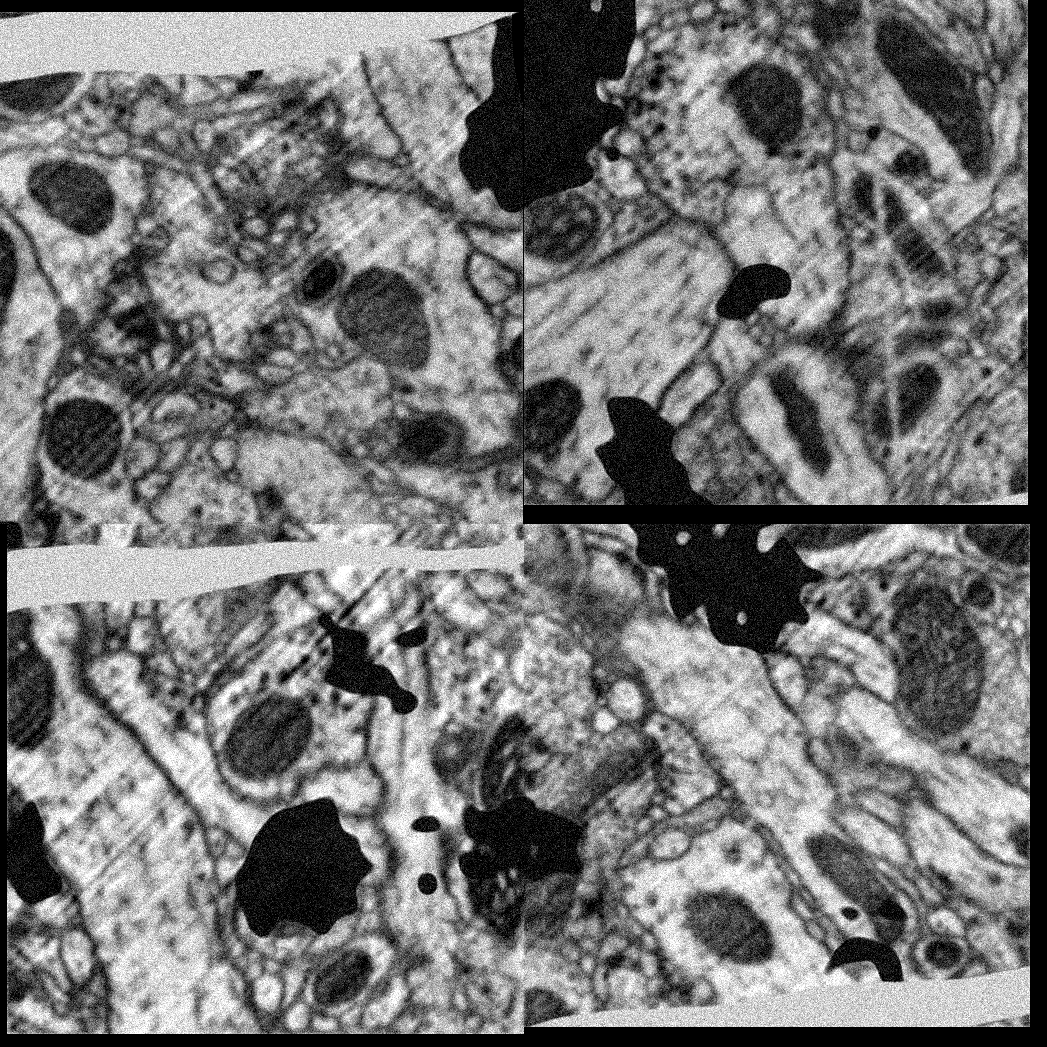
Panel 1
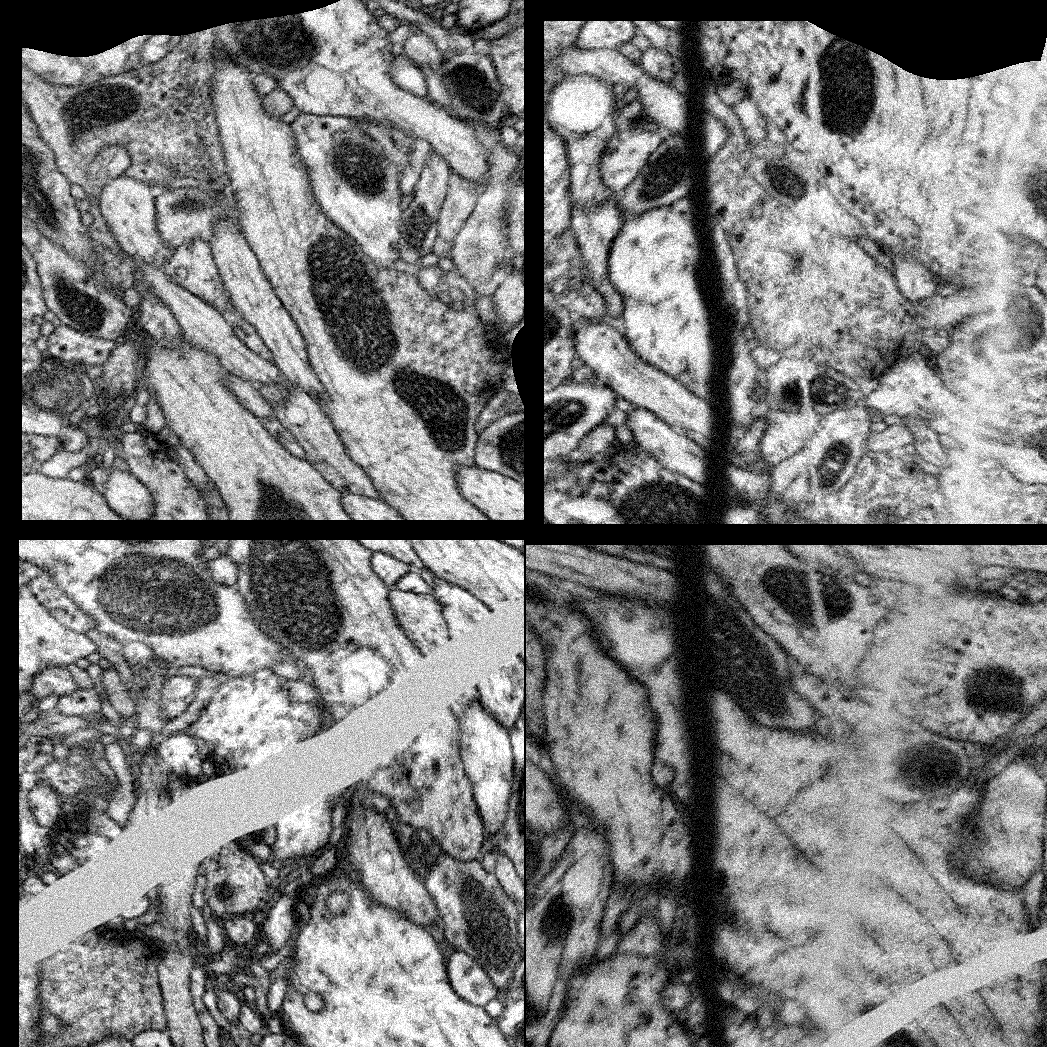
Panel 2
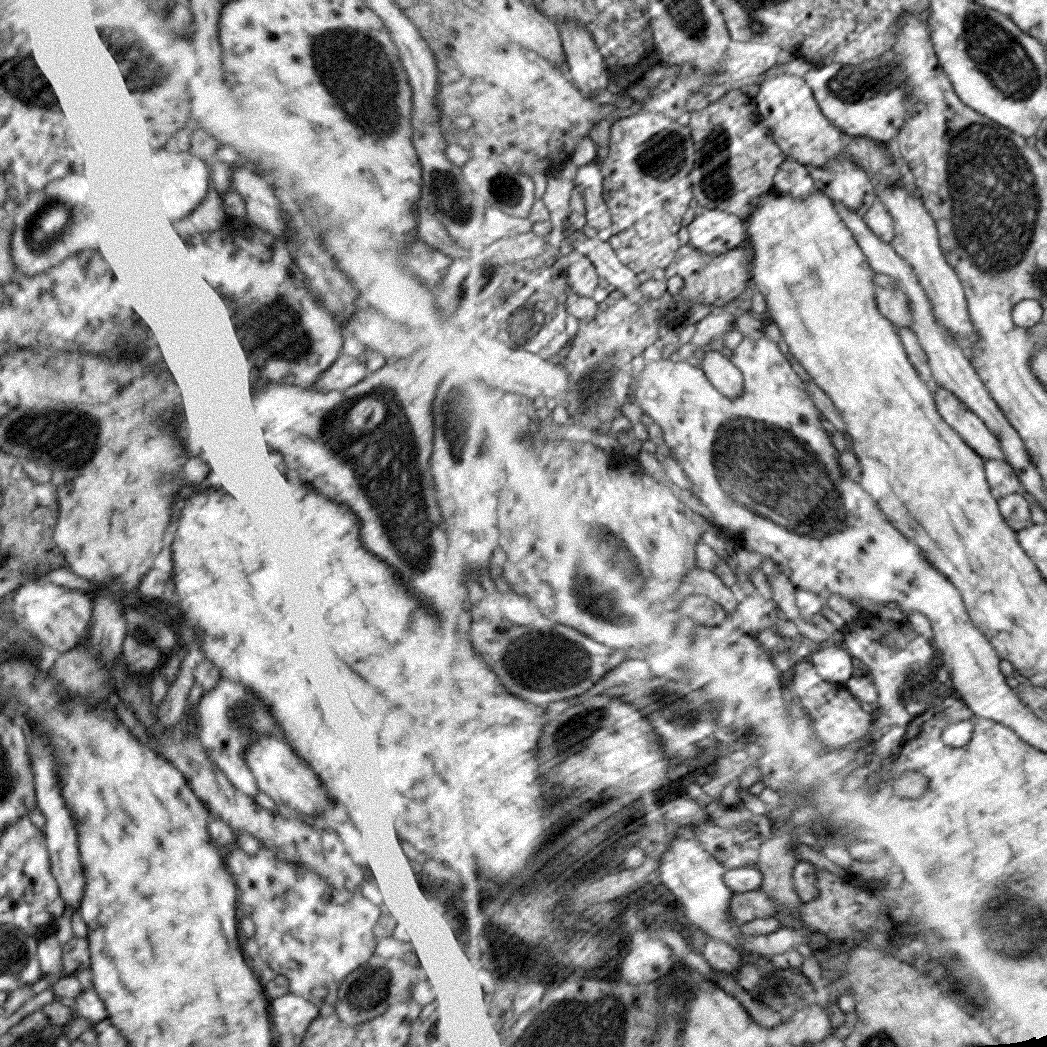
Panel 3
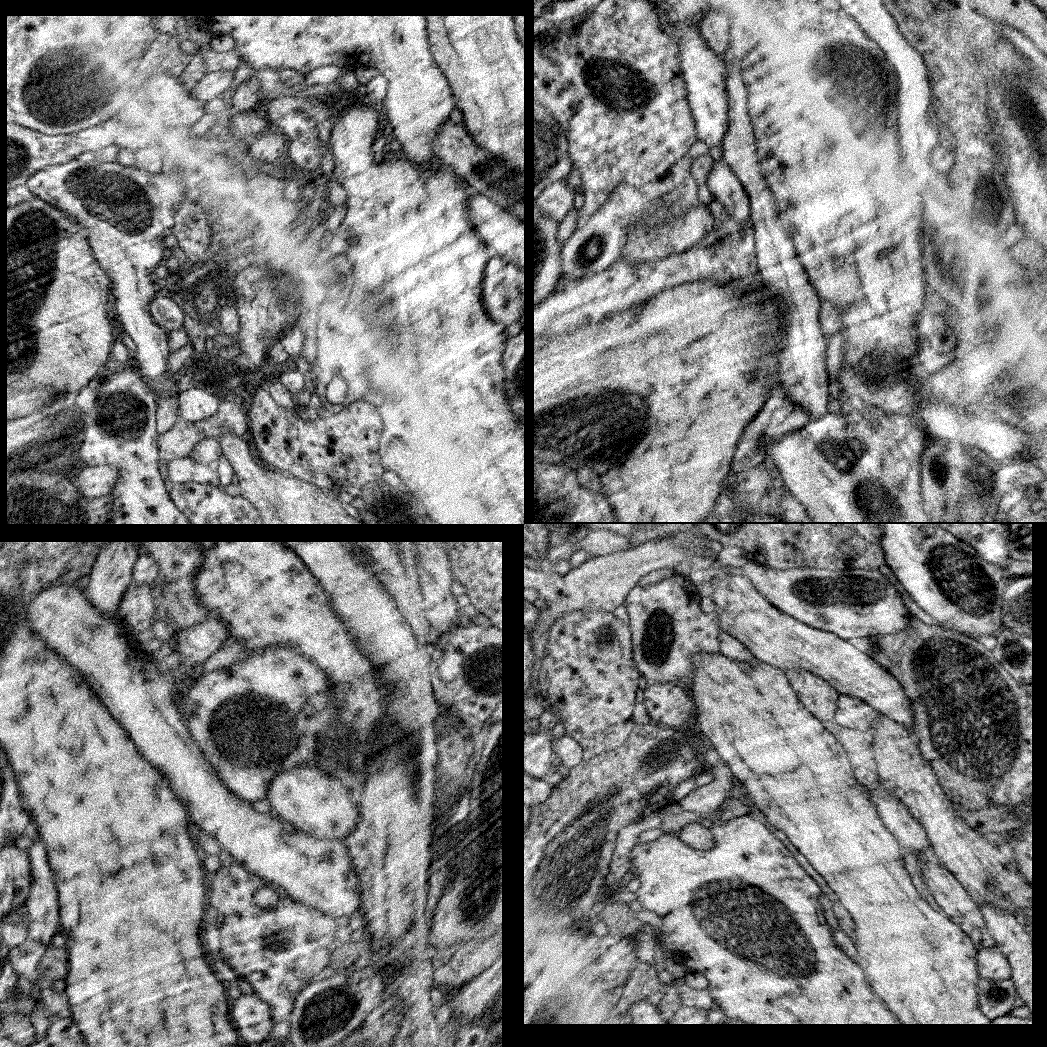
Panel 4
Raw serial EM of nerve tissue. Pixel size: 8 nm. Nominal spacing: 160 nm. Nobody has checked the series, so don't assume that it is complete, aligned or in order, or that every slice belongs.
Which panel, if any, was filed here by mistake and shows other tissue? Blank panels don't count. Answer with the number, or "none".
none

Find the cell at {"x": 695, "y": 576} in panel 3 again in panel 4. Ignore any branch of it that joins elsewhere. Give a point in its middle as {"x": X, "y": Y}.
{"x": 176, "y": 106}

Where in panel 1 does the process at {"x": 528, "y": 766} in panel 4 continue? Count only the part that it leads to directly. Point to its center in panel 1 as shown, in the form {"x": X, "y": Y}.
{"x": 1014, "y": 200}

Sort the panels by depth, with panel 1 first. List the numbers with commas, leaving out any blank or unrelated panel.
1, 4, 3, 2

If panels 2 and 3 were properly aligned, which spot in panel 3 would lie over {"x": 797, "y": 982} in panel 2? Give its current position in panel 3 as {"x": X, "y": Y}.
{"x": 413, "y": 839}

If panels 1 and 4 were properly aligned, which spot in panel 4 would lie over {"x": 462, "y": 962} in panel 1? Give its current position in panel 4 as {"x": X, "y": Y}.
{"x": 440, "y": 987}

